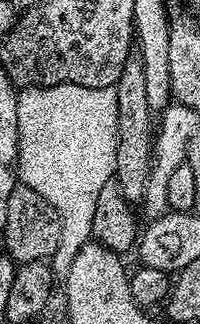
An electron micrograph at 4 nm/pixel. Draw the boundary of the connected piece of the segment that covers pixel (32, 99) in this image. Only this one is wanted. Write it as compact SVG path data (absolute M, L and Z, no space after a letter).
M78 85L22 88L17 94L17 176L20 184L39 191L61 220L61 238L51 258L54 274L64 275L75 263L75 255L91 239L91 219L95 215L95 199L103 191L103 183L114 180L115 147L117 146L116 88L96 89Z

